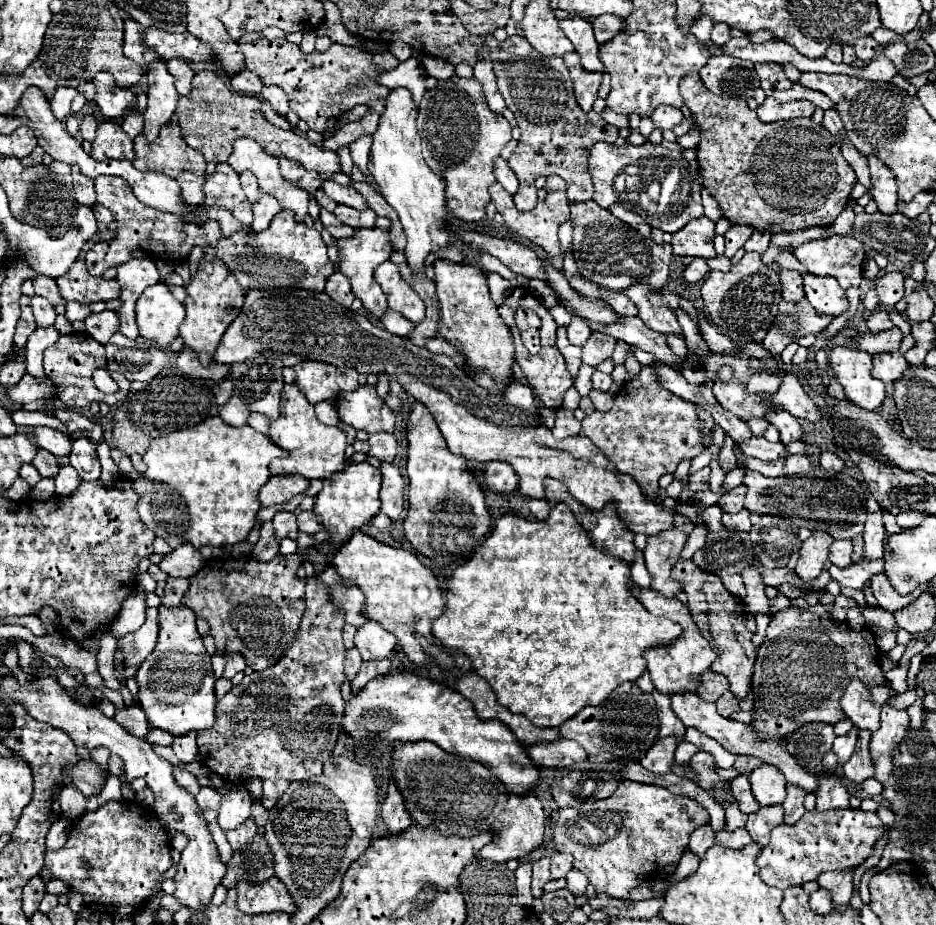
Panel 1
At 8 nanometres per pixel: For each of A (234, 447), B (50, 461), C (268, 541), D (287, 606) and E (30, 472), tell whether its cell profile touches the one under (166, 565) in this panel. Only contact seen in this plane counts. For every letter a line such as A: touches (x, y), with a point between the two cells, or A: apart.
A: touches (185, 543)
B: apart
C: apart
D: touches (198, 571)
E: apart

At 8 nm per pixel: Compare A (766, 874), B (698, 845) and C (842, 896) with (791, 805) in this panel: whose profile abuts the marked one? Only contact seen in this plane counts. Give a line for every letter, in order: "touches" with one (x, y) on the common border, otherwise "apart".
A: touches (797, 820)
B: apart
C: apart

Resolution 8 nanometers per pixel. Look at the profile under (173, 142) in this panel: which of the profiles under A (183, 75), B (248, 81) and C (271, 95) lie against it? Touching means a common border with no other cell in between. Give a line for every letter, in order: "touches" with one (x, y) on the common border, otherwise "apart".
A: apart
B: apart
C: apart

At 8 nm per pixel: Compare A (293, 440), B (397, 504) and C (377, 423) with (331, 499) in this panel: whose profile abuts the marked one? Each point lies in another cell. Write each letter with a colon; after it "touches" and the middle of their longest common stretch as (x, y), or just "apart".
A: touches (336, 472)
B: touches (379, 488)
C: apart

